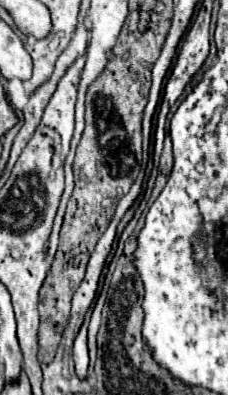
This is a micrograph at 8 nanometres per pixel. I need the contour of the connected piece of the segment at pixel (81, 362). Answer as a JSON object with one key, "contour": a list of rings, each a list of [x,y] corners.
{"contour":[[[88,322],[82,324],[76,340],[74,340],[74,362],[76,362],[76,374],[80,378],[86,376],[86,370],[88,370],[88,344],[86,344],[86,328],[88,328]]]}

